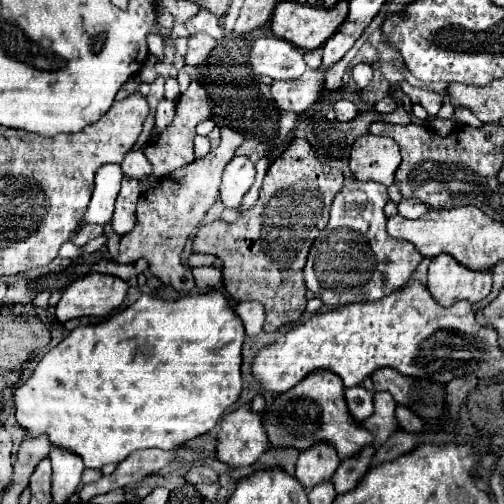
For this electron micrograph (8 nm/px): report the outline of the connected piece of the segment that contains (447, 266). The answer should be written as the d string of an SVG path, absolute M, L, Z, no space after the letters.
M448 254L432 258L428 266L428 290L442 306L452 306L458 300L476 304L488 296L490 288L492 272L468 272Z

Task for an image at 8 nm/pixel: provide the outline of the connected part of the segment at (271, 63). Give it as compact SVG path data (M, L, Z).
M278 36L256 38L250 44L250 70L272 80L296 80L306 72L302 50Z

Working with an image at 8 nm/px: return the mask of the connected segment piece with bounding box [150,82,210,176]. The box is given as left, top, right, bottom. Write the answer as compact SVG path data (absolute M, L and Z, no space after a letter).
M192 82L188 90L180 96L180 100L176 102L176 116L168 124L168 128L162 132L160 144L150 146L150 164L154 168L154 176L168 176L170 172L184 168L186 164L194 160L192 146L194 146L194 136L196 136L196 124L208 118L210 118L210 104L208 104L206 88L200 82Z

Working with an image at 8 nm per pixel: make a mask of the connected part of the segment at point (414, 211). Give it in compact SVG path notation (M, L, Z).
M414 198L398 202L398 214L406 216L406 218L420 218L422 212L426 212L426 210L430 210L430 208L426 204L422 204L420 200L414 200Z

